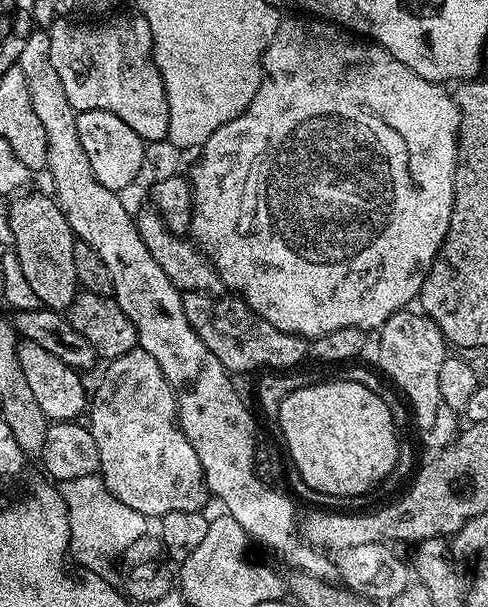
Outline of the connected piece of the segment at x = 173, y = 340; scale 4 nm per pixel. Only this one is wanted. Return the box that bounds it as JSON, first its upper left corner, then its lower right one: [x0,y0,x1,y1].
[16,29,335,580]

